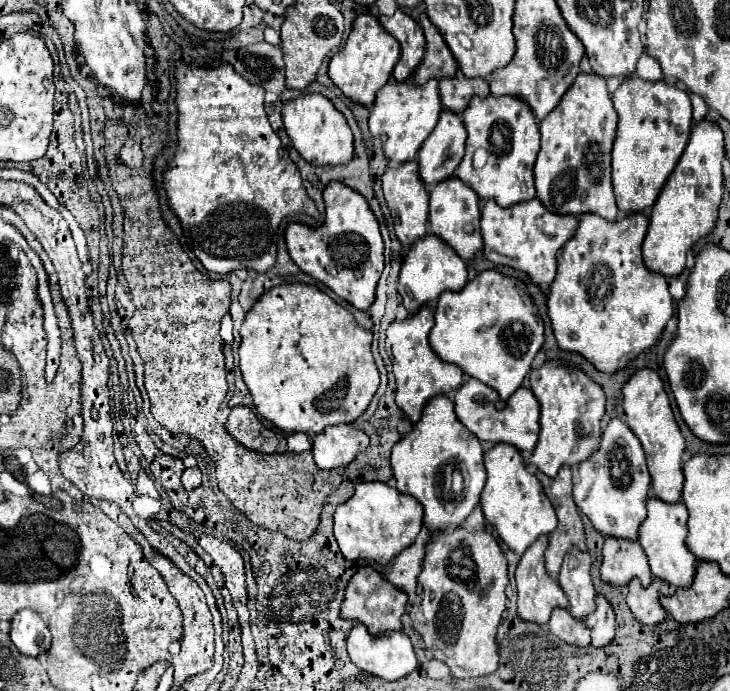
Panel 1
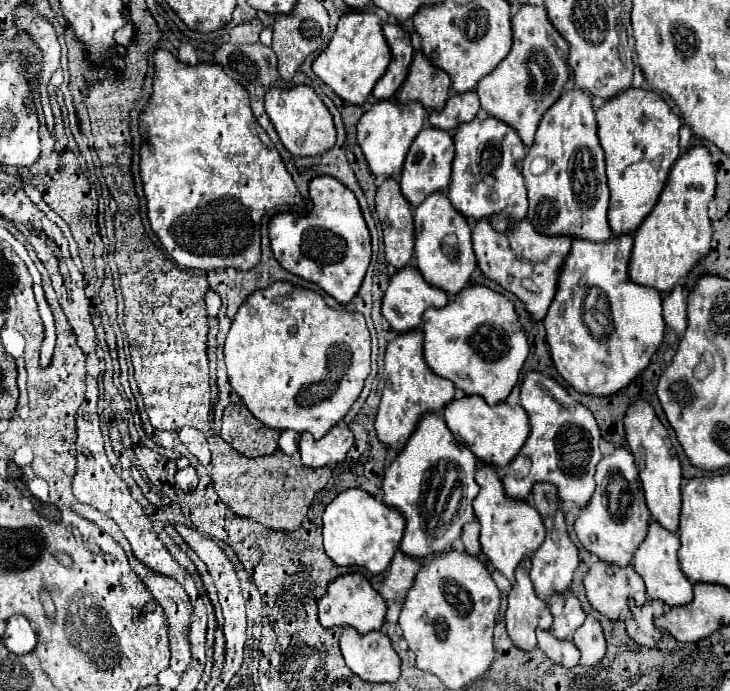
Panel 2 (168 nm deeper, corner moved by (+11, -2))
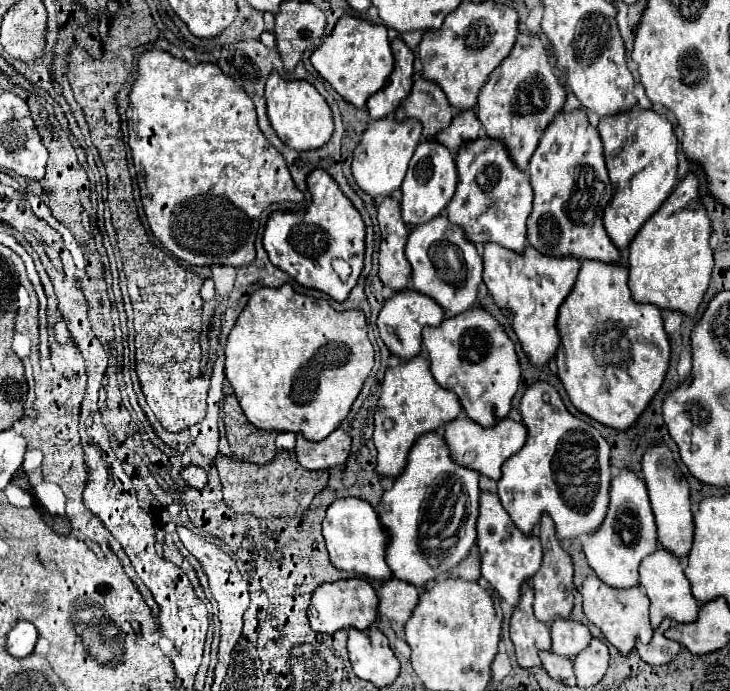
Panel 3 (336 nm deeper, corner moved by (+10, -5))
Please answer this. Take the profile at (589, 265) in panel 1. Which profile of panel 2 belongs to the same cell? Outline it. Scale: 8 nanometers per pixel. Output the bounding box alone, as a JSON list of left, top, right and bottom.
[543,234,665,396]

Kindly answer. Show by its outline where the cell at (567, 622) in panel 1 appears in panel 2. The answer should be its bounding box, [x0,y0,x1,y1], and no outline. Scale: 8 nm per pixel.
[537,628,579,668]

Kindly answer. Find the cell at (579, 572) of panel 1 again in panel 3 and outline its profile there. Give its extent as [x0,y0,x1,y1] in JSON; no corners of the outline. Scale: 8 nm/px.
[550,619,592,659]

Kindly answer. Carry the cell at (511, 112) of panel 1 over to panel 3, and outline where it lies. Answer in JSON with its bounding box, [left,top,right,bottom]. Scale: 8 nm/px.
[446,137,532,255]

